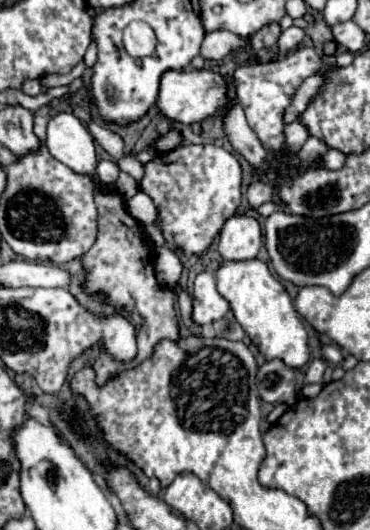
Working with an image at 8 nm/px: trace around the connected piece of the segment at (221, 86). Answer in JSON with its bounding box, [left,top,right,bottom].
[158,71,230,125]

